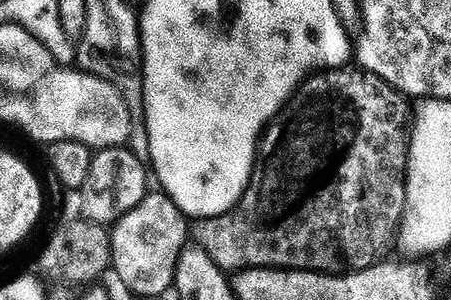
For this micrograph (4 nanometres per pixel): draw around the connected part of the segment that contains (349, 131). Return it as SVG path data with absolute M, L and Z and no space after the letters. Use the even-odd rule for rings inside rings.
M355 66L332 68L316 75L308 76L299 91L287 101L286 108L275 117L273 123L264 131L255 154L255 165L251 171L251 181L243 192L243 197L220 216L204 216L193 224L194 243L209 254L209 258L227 274L243 272L247 268L286 268L288 272L326 272L346 274L352 270L360 272L380 263L390 244L396 243L399 226L403 222L403 210L407 205L407 150L409 147L409 104L403 93L395 91L379 76L360 70ZM273 198L281 198L281 212L289 212L293 206L293 218L299 220L269 220L273 216L263 216L261 210L273 212Z

